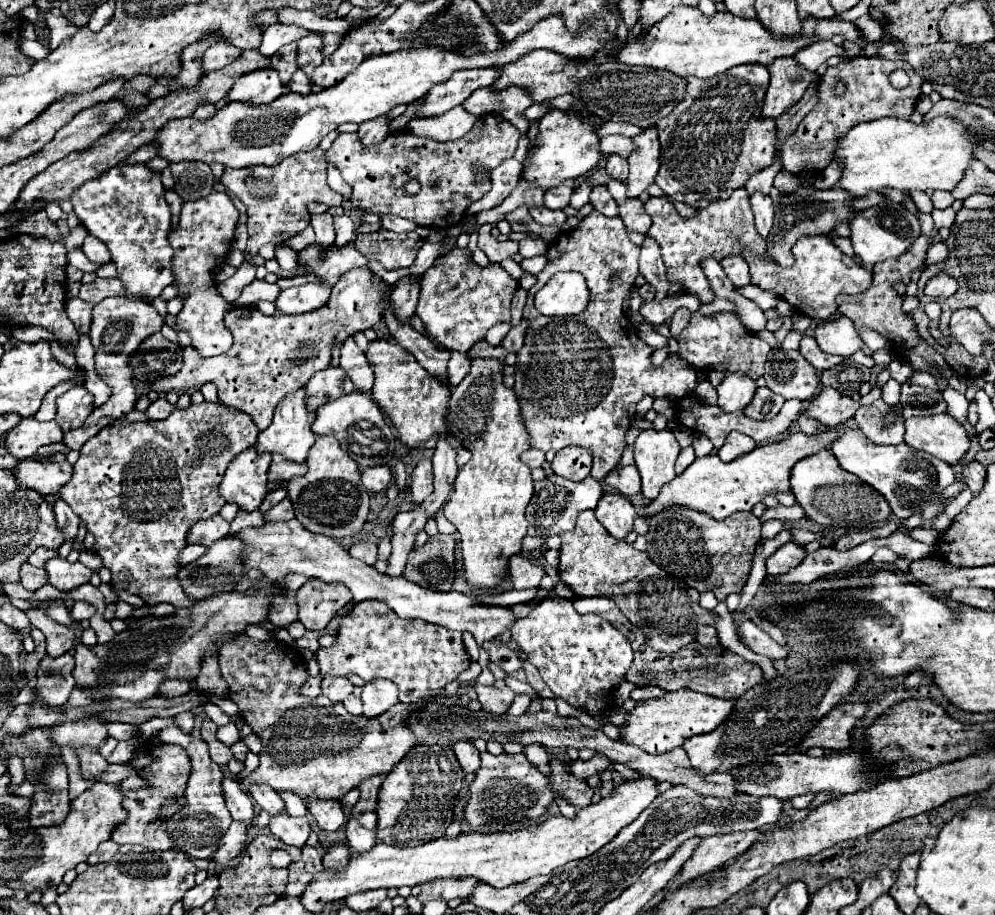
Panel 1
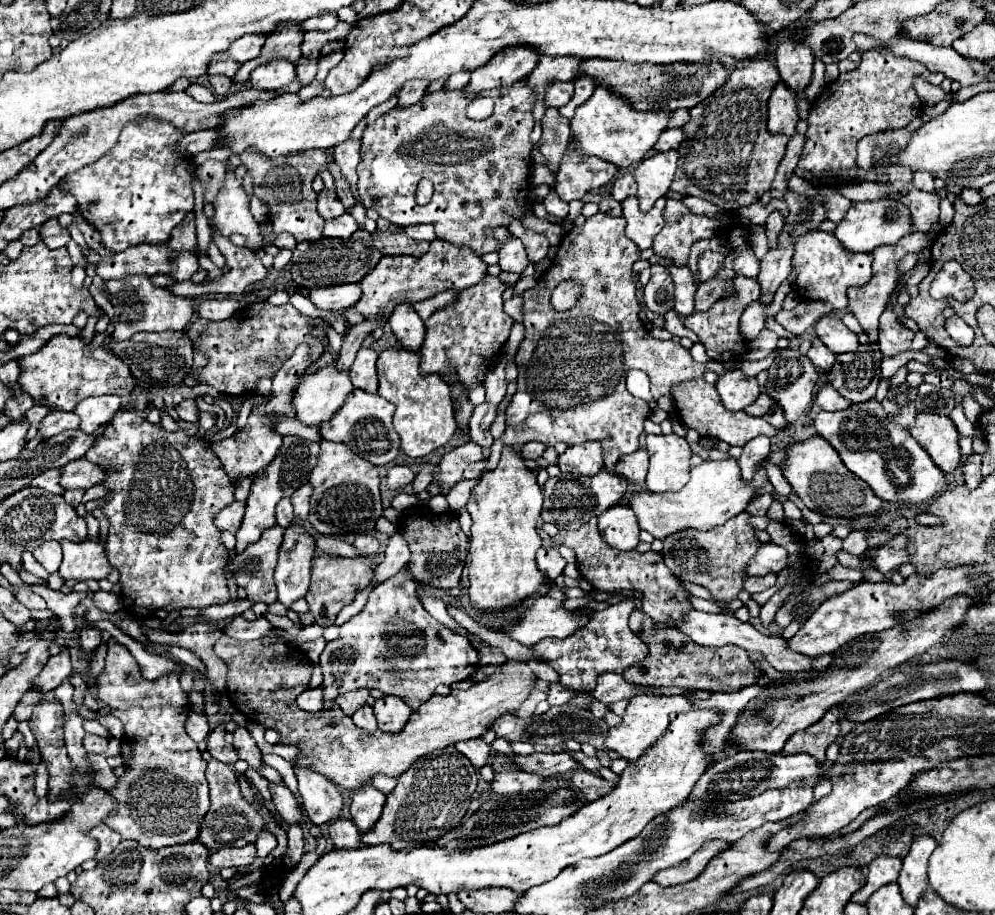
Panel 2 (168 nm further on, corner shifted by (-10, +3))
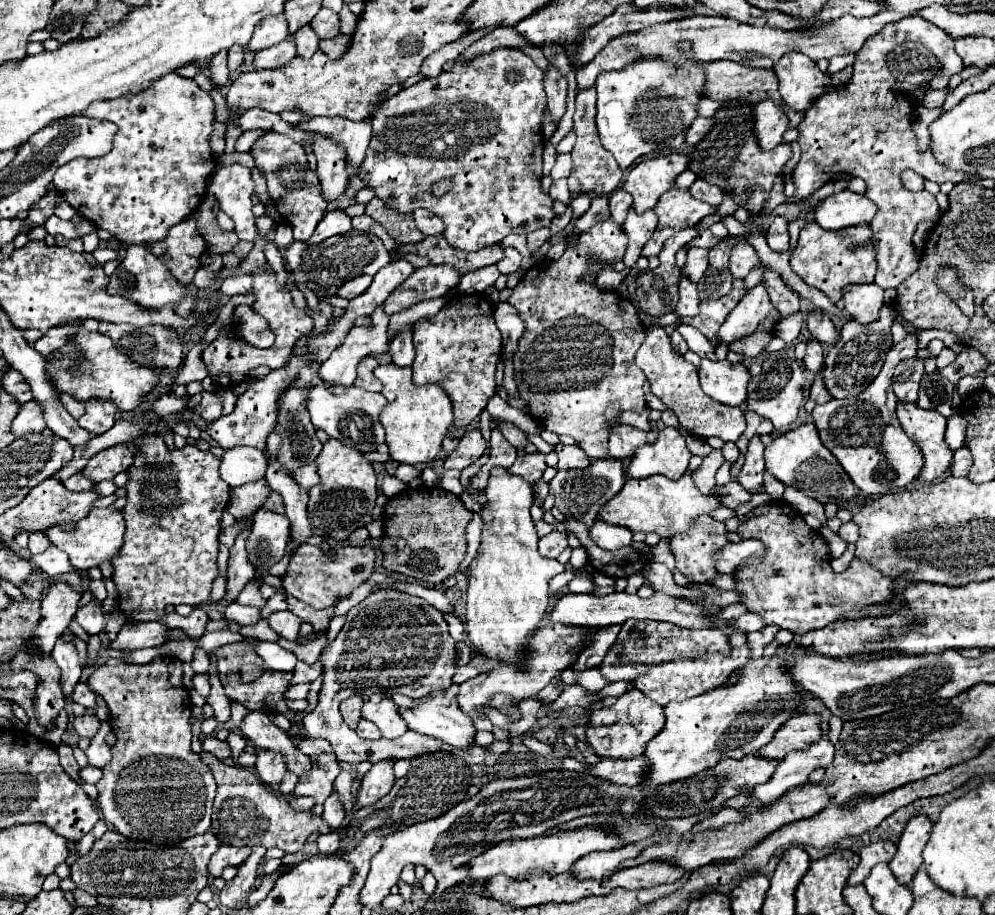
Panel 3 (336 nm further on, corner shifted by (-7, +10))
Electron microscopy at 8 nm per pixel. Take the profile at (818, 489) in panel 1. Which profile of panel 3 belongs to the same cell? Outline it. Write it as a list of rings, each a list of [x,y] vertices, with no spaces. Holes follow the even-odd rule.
[[[802,424],[770,442],[764,450],[766,470],[780,480],[784,486],[792,486],[804,492],[808,498],[814,498],[822,504],[838,502],[838,500],[852,500],[856,496],[856,486],[850,482],[848,474],[838,466],[838,460],[822,446],[818,438],[818,430],[814,424]]]

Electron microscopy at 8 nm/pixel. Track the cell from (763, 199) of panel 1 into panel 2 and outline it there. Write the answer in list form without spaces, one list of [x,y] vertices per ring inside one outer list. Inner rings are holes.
[[[773,211],[767,219],[767,239],[769,239],[769,247],[777,245],[777,233],[781,231],[781,225],[783,225],[783,215],[781,211]]]

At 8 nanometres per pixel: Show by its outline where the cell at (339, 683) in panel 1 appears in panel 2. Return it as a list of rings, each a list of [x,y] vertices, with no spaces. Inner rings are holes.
[[[355,689],[355,691],[347,691],[347,693],[341,693],[335,703],[343,709],[343,713],[347,715],[353,715],[355,709],[359,709],[369,697],[369,691],[367,689]]]

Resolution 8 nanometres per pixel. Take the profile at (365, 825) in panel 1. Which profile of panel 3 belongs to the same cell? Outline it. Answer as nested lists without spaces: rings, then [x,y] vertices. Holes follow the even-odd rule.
[[[382,760],[374,764],[362,780],[362,788],[358,794],[358,806],[370,806],[378,802],[382,796],[386,796],[392,790],[394,782],[396,782],[396,776],[394,776],[392,760]]]

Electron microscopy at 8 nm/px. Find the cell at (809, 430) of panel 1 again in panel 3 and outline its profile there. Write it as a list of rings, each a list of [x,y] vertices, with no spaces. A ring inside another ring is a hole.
[[[920,330],[908,332],[902,342],[892,346],[882,372],[862,394],[848,400],[830,400],[812,410],[814,426],[822,444],[836,456],[854,486],[868,496],[882,496],[904,488],[912,484],[922,470],[922,452],[896,420],[896,396],[892,392],[892,372],[902,358],[916,356],[918,332]]]

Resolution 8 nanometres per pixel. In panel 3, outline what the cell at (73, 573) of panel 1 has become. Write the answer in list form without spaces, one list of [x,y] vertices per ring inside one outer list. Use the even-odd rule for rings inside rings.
[[[114,506],[108,508],[94,508],[86,518],[78,524],[70,526],[52,526],[44,530],[46,538],[60,550],[64,550],[70,558],[70,564],[76,570],[88,570],[92,566],[100,566],[100,562],[110,560],[124,544],[124,514]]]

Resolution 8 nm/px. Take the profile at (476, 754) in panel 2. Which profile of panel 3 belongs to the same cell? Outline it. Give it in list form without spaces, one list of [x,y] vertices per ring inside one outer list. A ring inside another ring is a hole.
[[[452,684],[446,692],[432,692],[426,698],[420,698],[418,704],[416,704],[416,708],[402,708],[402,706],[398,706],[398,712],[406,720],[406,724],[408,724],[410,730],[414,730],[418,734],[434,736],[438,740],[450,742],[452,746],[458,746],[460,750],[466,750],[470,746],[468,740],[474,736],[476,730],[472,726],[472,718],[458,708],[456,696],[458,696],[458,686]]]

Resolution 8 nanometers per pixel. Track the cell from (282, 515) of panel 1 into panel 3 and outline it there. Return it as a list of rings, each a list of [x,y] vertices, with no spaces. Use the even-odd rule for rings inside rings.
[[[310,462],[310,464],[300,466],[298,470],[294,470],[294,480],[296,480],[302,488],[306,488],[306,490],[310,490],[312,486],[316,486],[318,480],[320,480],[320,476],[318,476],[318,468],[316,468],[316,462]]]

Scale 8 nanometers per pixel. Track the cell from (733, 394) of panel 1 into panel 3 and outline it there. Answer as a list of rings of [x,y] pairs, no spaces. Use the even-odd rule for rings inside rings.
[[[702,358],[698,376],[702,390],[710,398],[728,406],[740,406],[746,400],[750,372],[744,364],[732,364],[728,360],[710,362],[708,358]]]

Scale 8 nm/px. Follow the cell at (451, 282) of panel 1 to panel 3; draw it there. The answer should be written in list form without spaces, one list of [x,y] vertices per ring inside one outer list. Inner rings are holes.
[[[460,294],[436,316],[420,318],[414,328],[416,360],[414,384],[438,384],[450,398],[454,422],[472,424],[496,394],[496,366],[502,356],[502,338],[492,316],[492,304],[480,296]]]

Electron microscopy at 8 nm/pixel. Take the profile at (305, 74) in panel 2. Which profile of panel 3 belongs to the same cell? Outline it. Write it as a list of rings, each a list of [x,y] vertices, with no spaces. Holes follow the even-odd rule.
[[[306,24],[306,26],[298,28],[298,32],[294,34],[294,42],[296,42],[296,46],[298,46],[298,56],[310,58],[310,56],[318,50],[320,38],[316,36],[314,28],[312,28],[310,24]]]

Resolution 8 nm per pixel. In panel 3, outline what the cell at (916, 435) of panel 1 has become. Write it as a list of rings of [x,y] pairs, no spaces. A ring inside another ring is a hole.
[[[898,402],[896,414],[902,430],[924,454],[924,466],[918,480],[932,482],[940,478],[952,462],[952,450],[944,442],[946,418],[934,410],[922,410],[910,402]]]

